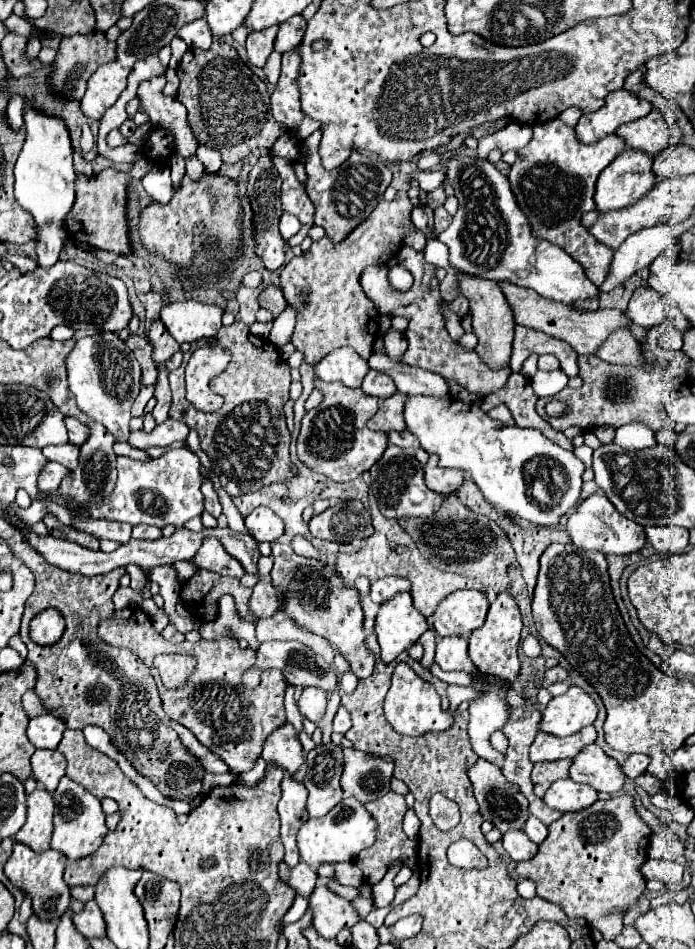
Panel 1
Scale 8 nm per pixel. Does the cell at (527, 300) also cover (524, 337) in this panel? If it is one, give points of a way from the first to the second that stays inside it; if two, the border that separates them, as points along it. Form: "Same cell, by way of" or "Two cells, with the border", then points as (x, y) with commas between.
Two cells, with the border (516, 325), (526, 326), (527, 328), (544, 332), (549, 336), (560, 338), (567, 342), (567, 344), (570, 344), (571, 348), (578, 355)

